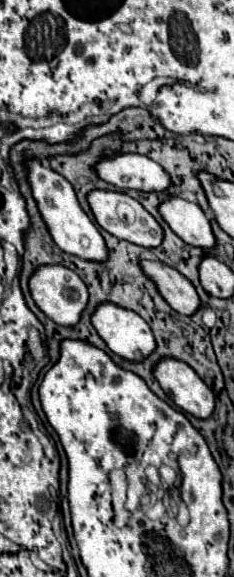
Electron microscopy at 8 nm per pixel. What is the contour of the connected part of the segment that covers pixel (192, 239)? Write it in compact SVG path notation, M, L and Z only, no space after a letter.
M170 197L160 205L160 215L172 227L172 231L192 247L214 249L216 237L212 233L208 217L196 203L184 201L180 197Z

